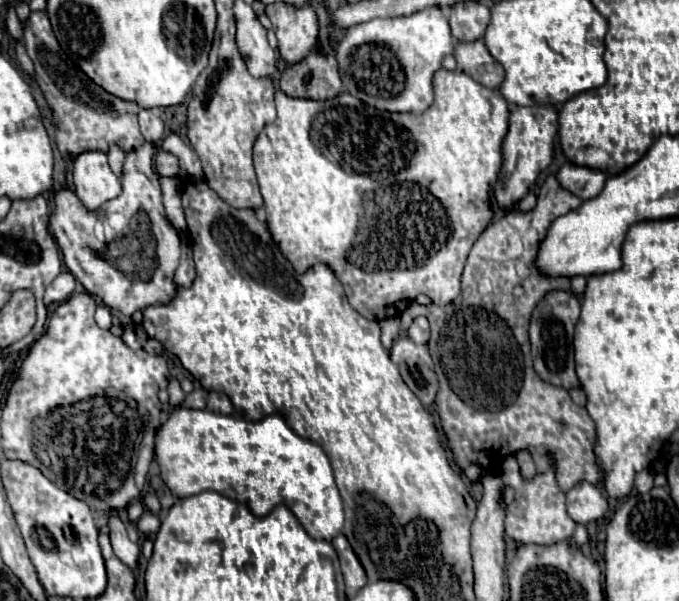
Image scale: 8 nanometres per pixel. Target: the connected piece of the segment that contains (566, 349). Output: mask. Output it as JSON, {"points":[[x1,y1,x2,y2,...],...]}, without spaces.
{"points":[[554,291,540,301,536,311,532,313,532,325,530,325,530,343,532,343,532,359,534,359,534,369,550,385,562,387,566,391,580,387,580,381,574,371,574,327,578,323,580,315,580,303,572,293,564,291]]}

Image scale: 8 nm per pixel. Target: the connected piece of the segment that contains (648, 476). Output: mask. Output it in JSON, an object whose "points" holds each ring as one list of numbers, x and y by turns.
{"points":[[644,469,644,471,636,473,636,479,634,479,634,487,636,487,640,493,648,493,648,491,654,487,654,475,652,475,652,471]]}

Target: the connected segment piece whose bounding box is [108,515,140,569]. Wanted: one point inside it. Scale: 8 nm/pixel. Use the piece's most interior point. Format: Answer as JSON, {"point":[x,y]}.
{"point":[128,552]}

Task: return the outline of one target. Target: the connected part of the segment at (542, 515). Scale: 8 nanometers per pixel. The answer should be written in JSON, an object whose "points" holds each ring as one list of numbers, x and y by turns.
{"points":[[514,455,506,457,500,469,500,477,506,485,510,485,516,491,514,501,508,505,506,511,506,535,512,537,518,543,538,543,538,545,552,545,558,541,564,541,572,537,576,523,570,519,566,511,566,493,556,483,554,471,548,471,544,475,536,475,532,479,524,479,520,475,520,467]]}

